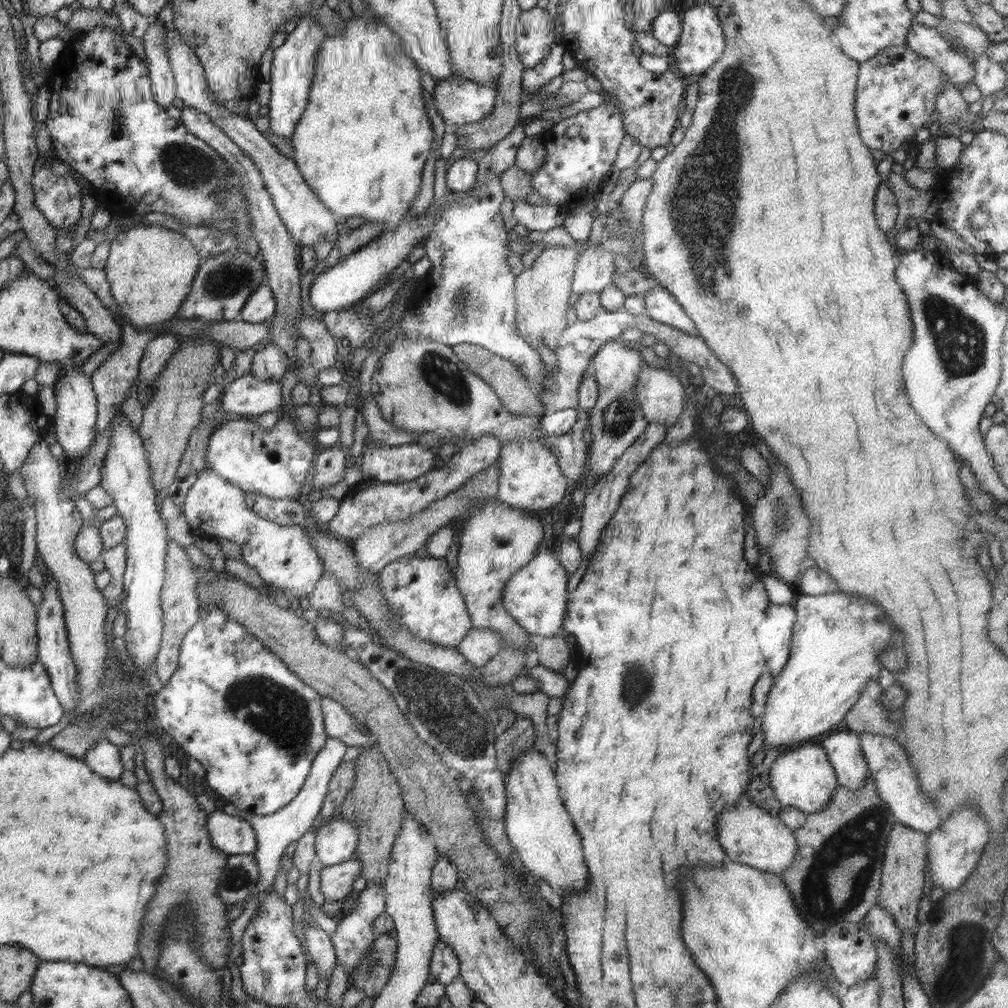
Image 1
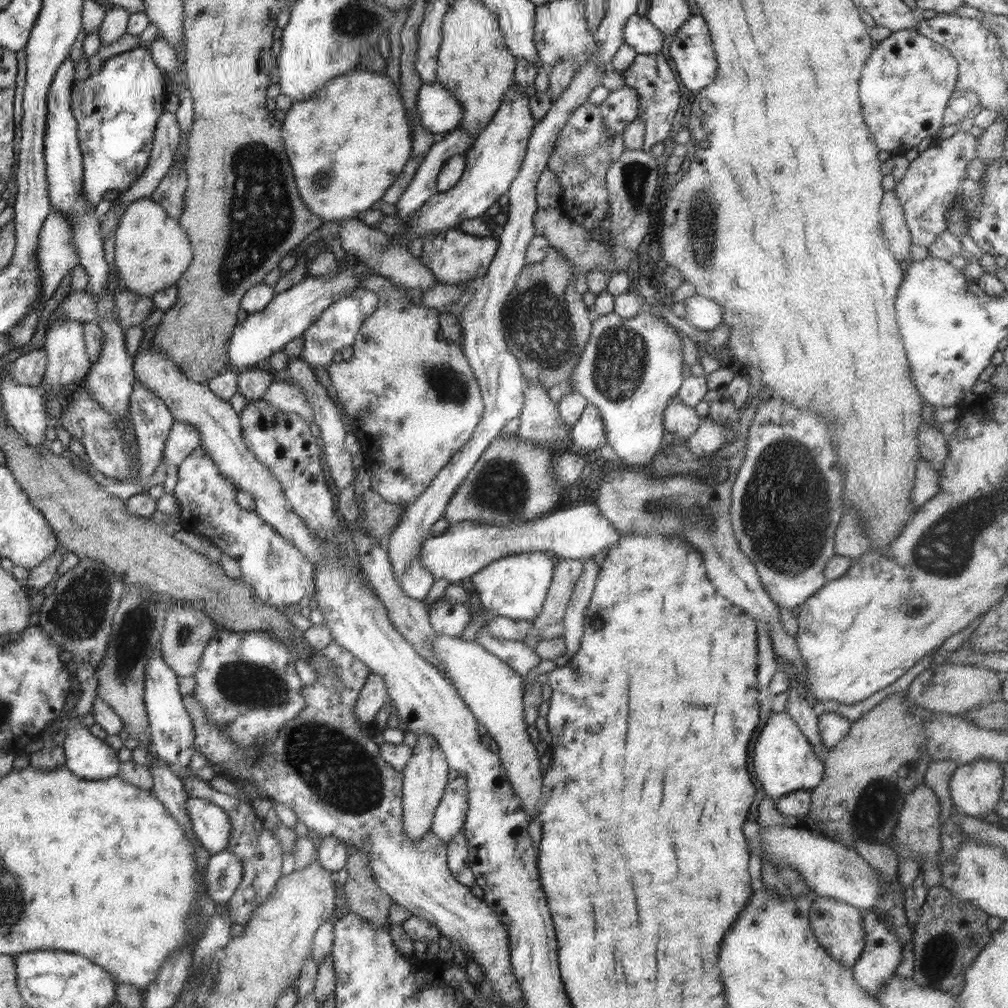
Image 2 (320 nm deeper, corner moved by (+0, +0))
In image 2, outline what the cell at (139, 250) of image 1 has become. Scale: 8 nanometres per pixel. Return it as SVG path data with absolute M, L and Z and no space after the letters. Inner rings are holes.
M151 198L132 201L119 217L114 232L115 264L122 285L136 294L150 297L175 282L192 260L190 236L179 219L172 217Z

